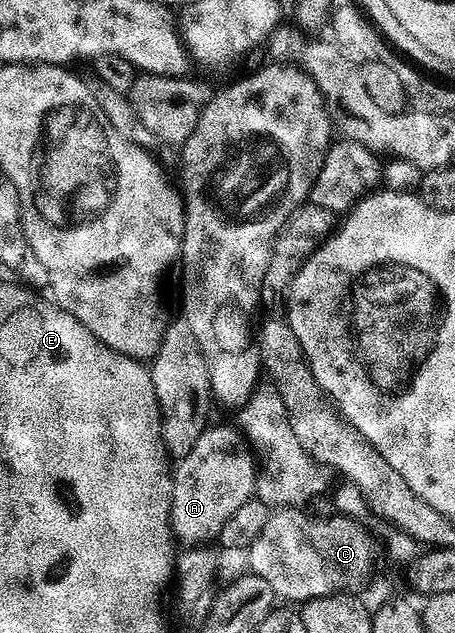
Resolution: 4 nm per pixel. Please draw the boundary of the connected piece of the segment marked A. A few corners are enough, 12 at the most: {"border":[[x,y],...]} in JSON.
{"border":[[210,425],[176,460],[169,526],[212,544],[254,498],[240,430]]}

